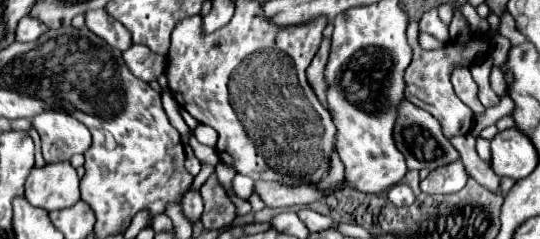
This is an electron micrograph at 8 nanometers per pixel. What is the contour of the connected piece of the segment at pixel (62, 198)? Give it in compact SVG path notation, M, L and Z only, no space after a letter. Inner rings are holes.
M70 162L46 164L44 168L34 168L26 180L24 196L32 206L44 210L64 210L80 200L78 174Z

